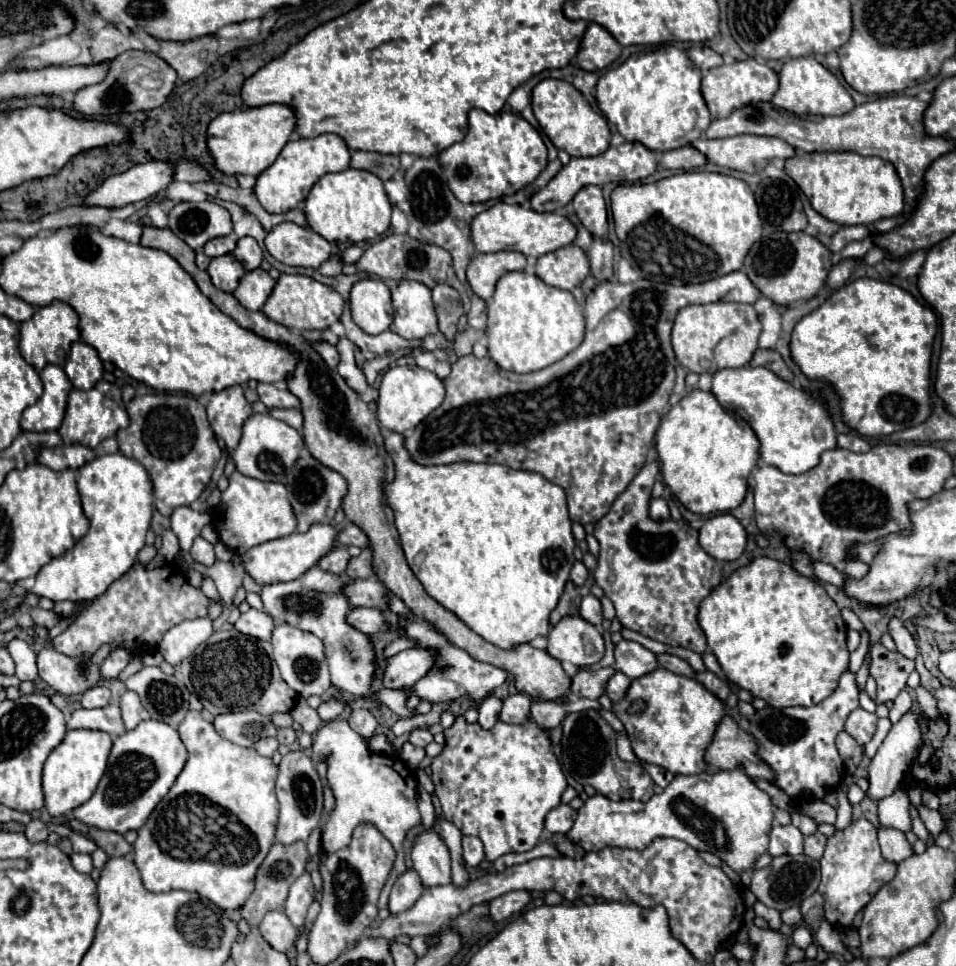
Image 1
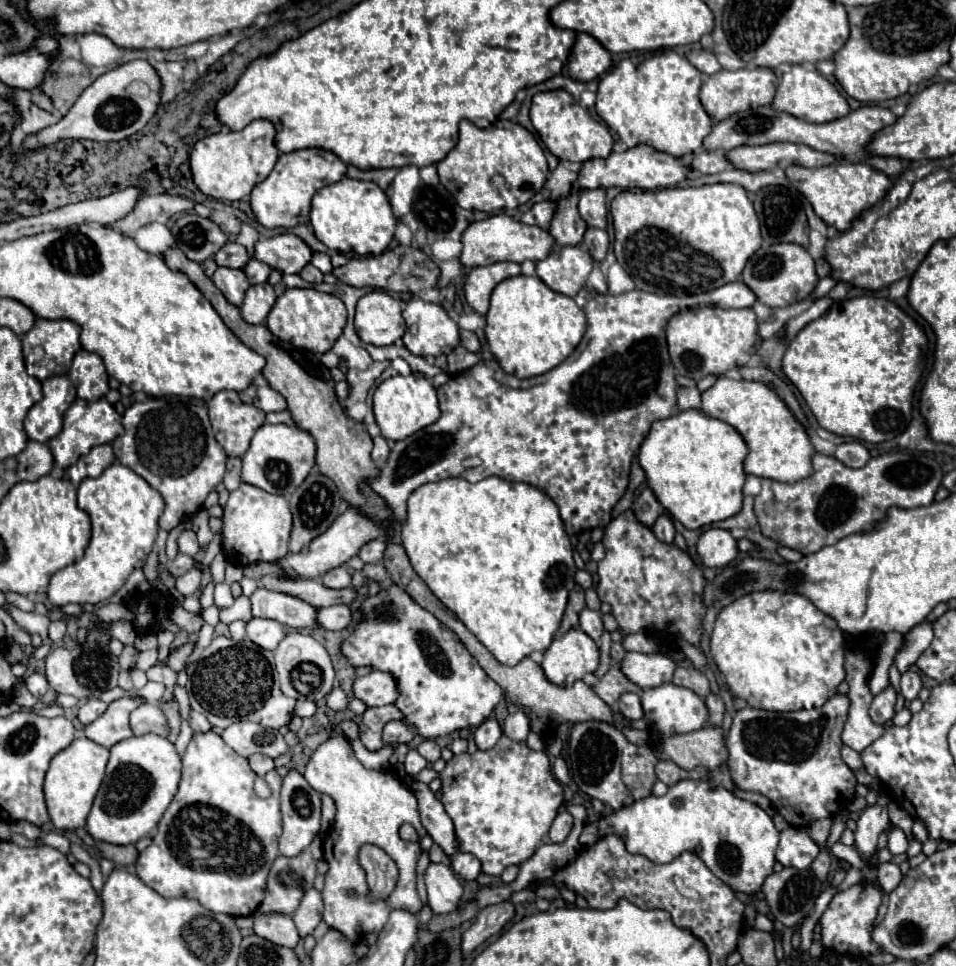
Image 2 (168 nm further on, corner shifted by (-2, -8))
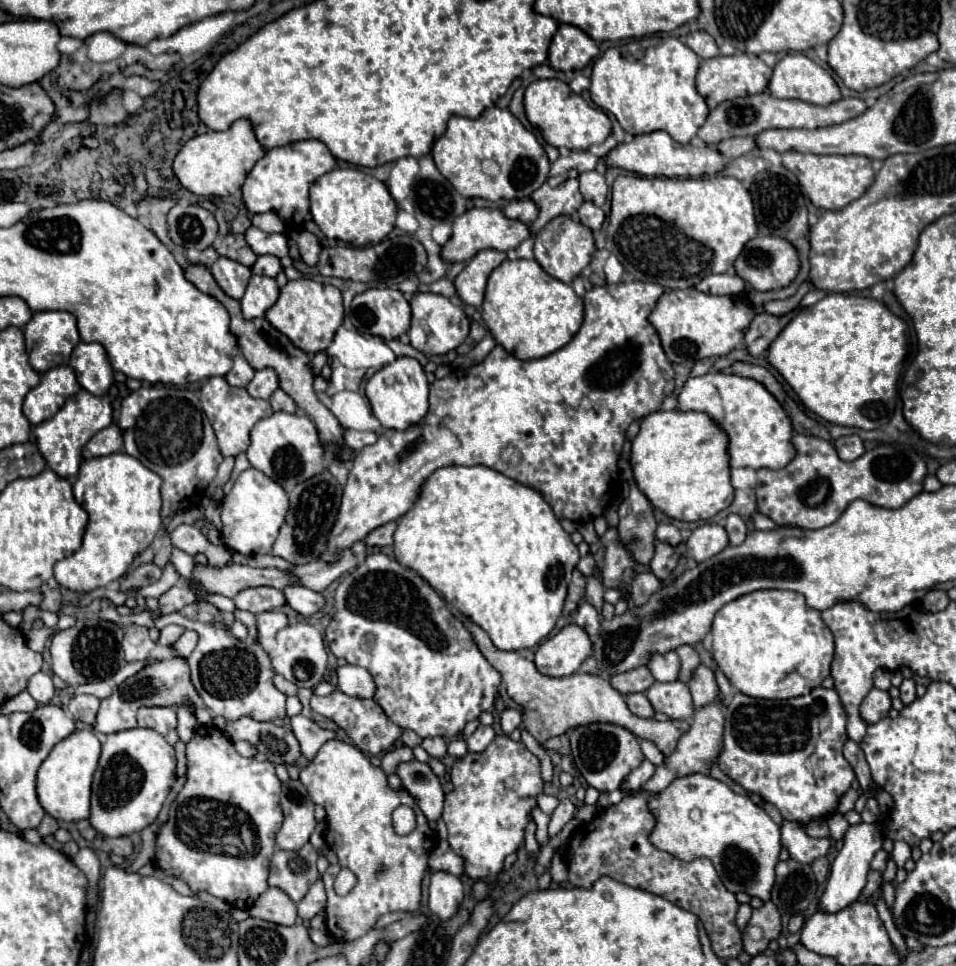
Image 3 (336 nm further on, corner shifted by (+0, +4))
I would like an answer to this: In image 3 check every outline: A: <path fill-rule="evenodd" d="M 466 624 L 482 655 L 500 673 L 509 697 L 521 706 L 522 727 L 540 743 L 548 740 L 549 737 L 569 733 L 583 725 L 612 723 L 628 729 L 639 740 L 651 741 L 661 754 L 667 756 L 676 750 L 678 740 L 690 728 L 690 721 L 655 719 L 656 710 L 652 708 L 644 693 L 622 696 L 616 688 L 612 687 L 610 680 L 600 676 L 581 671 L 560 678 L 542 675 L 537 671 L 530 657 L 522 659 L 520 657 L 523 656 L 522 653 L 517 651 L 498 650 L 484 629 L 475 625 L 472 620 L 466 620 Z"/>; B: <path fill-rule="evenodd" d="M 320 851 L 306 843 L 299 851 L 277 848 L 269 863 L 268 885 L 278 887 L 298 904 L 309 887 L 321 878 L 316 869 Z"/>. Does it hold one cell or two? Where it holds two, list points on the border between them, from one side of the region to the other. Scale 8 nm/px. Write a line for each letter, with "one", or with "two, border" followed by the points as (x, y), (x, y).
A: two, border (625, 696), (625, 704), (634, 714), (641, 718), (653, 718)
B: one

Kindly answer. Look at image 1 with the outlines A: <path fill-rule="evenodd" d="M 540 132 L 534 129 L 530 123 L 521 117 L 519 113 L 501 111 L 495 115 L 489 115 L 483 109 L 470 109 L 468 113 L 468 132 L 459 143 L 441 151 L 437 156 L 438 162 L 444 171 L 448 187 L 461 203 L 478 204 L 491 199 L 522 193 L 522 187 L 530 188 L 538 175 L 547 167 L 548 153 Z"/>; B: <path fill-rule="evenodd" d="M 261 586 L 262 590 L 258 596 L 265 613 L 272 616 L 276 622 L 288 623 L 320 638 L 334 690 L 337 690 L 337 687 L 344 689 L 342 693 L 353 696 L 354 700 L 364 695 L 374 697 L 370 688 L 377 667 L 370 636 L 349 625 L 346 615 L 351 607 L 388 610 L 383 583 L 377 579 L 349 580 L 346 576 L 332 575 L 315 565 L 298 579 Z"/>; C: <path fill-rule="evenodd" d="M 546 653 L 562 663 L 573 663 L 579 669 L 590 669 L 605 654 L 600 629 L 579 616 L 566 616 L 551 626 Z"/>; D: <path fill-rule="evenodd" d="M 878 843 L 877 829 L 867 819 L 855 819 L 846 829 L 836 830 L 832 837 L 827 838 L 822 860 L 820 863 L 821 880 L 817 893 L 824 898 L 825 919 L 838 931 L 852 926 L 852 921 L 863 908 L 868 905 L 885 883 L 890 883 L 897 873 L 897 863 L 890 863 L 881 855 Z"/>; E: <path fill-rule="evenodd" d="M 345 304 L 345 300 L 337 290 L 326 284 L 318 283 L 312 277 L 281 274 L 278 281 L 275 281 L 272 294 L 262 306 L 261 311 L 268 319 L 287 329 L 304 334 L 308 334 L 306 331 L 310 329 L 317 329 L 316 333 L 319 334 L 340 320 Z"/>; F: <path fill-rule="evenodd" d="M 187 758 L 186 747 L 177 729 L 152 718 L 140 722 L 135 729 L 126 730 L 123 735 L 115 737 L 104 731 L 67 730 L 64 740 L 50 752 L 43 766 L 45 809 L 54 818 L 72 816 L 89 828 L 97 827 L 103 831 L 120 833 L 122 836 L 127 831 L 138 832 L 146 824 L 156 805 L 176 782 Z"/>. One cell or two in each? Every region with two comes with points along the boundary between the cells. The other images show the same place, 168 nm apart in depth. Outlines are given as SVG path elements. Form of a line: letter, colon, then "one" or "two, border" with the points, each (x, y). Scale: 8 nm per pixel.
A: one
B: two, border (349, 580), (341, 588), (340, 592), (351, 606)
C: one
D: one
E: one
F: two, border (114, 737), (107, 756), (105, 770), (97, 782), (95, 790), (71, 815)

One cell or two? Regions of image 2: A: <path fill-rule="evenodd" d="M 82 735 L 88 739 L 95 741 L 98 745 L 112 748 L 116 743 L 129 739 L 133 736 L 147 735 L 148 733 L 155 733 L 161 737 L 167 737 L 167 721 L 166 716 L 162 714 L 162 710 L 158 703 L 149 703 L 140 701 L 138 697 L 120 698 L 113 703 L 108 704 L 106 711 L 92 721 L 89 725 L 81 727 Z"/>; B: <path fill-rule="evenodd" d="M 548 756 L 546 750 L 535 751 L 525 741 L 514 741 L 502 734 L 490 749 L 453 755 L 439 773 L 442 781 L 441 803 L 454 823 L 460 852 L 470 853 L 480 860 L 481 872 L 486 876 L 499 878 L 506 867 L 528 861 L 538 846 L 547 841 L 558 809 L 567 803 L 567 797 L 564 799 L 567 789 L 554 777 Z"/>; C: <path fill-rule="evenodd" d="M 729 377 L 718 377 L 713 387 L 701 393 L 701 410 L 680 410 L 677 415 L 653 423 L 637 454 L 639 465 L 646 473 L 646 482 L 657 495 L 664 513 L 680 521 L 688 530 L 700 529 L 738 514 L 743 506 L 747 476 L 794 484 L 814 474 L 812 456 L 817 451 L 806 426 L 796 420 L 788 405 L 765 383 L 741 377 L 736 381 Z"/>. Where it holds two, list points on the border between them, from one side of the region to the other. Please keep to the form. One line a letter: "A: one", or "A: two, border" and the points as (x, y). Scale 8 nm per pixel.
A: two, border (140, 701), (128, 715), (128, 723), (133, 735)
B: one
C: two, border (700, 410), (724, 420), (741, 436), (747, 446), (743, 460), (743, 470), (747, 475)

